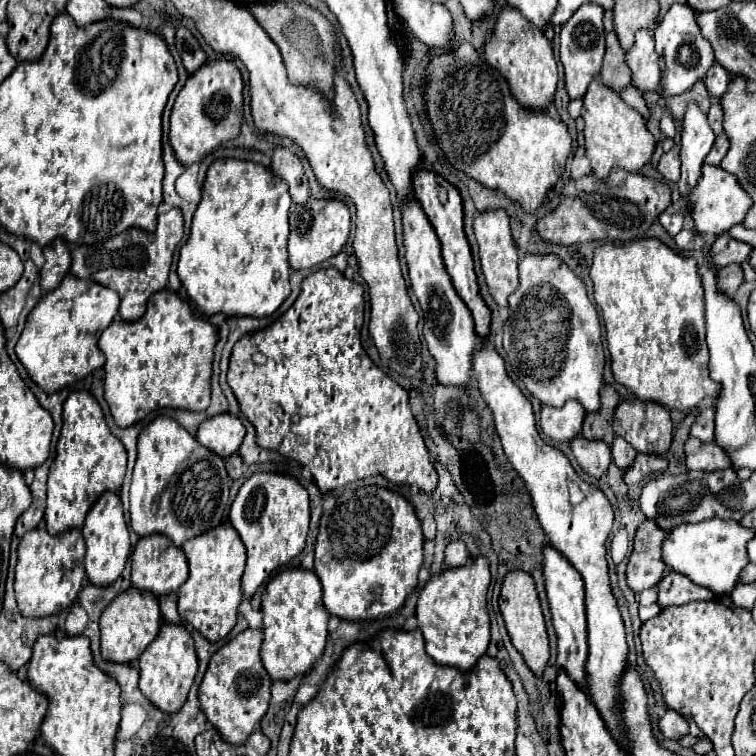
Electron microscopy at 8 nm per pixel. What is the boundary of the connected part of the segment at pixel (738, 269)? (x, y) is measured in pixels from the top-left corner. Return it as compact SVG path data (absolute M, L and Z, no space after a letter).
M730 264L726 268L720 268L718 270L718 282L722 286L722 290L728 294L728 296L734 296L740 288L740 284L744 282L744 270L740 264Z

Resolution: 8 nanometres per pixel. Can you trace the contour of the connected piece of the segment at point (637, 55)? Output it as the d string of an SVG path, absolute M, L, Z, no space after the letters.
M650 30L636 32L636 42L630 52L626 52L626 64L632 70L632 84L642 92L654 92L662 96L662 68L660 56L654 50L654 34Z

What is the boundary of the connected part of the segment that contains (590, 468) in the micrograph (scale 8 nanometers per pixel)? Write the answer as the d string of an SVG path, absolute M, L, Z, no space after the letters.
M578 436L570 444L572 444L572 452L580 468L586 474L594 478L602 478L608 472L608 466L612 464L612 454L604 442L592 442L592 440Z

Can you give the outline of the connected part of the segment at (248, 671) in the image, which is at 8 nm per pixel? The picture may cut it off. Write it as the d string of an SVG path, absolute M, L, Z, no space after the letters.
M244 630L226 646L222 646L210 660L204 680L198 690L200 708L206 720L220 732L228 744L244 744L246 738L258 728L260 720L268 710L272 680L260 660L260 630Z

